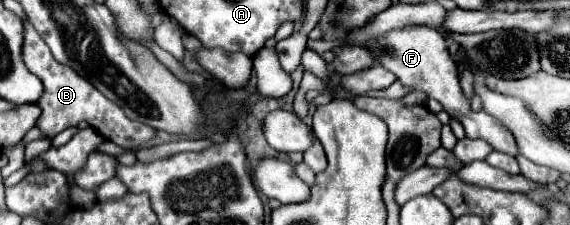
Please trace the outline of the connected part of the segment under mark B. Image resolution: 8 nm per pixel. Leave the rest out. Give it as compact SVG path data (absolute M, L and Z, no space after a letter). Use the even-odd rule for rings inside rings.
M25 21L25 41L23 41L23 61L27 69L37 75L43 83L43 95L39 97L37 105L41 107L41 115L35 123L35 127L41 129L47 137L55 137L67 127L77 127L81 121L87 121L103 139L113 141L115 145L123 149L135 149L141 143L147 143L155 137L155 129L143 125L143 123L131 123L131 119L125 117L125 113L109 101L105 95L101 95L91 83L87 83L79 73L71 71L71 67L63 67L63 63L55 61L49 47L43 43L41 35L31 27L29 21Z

